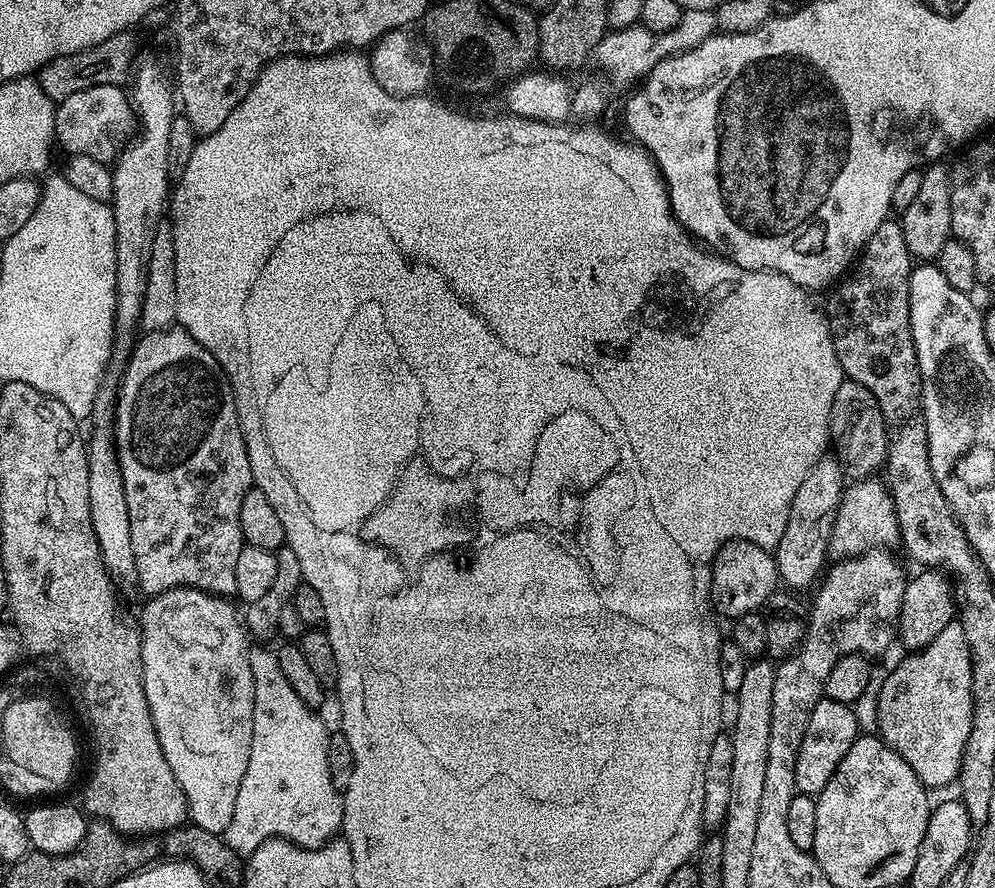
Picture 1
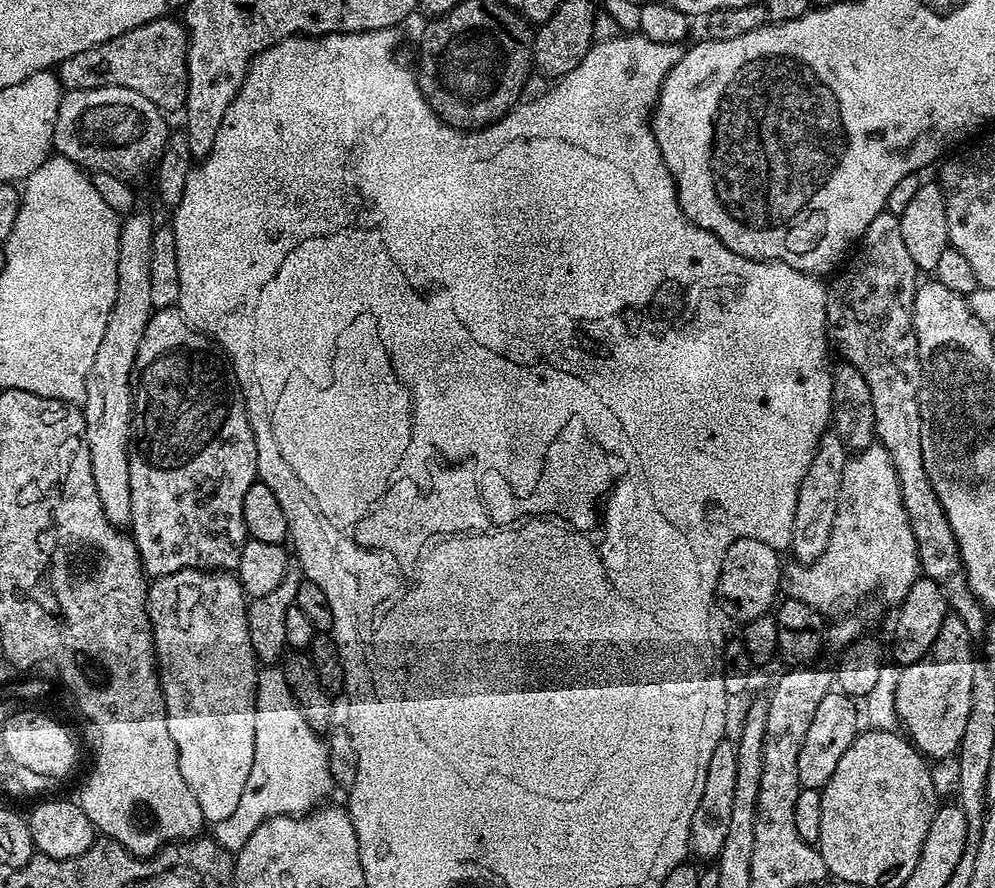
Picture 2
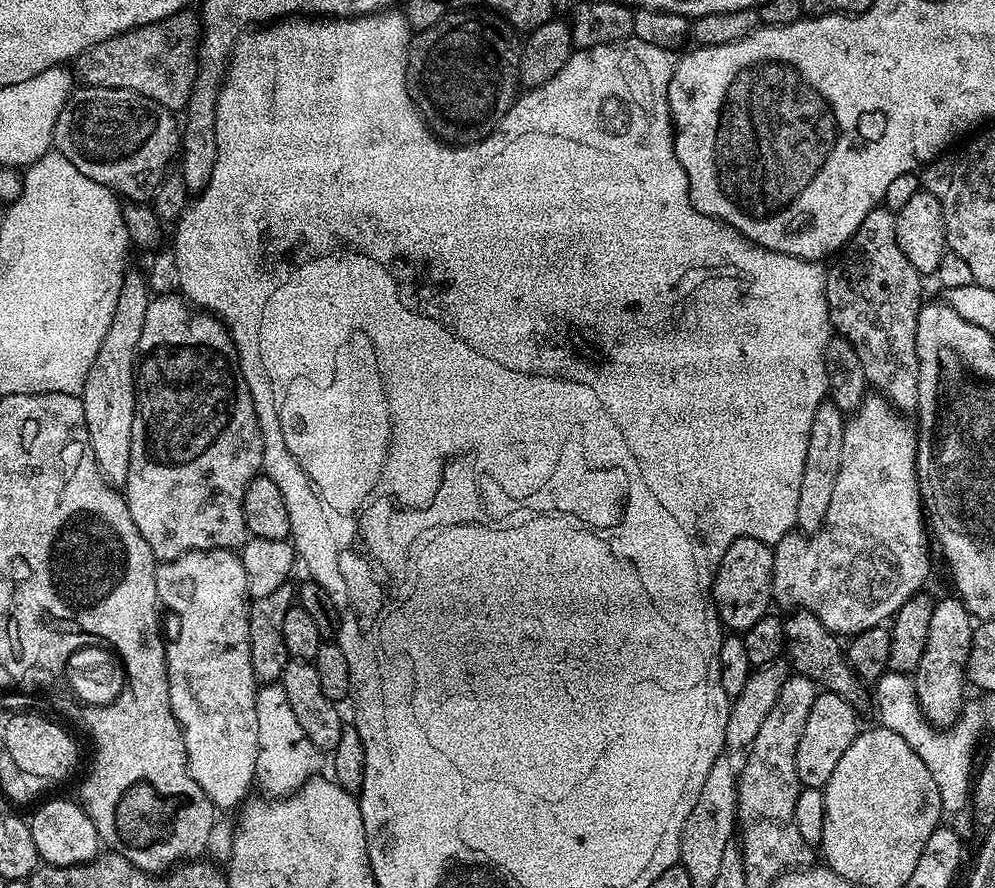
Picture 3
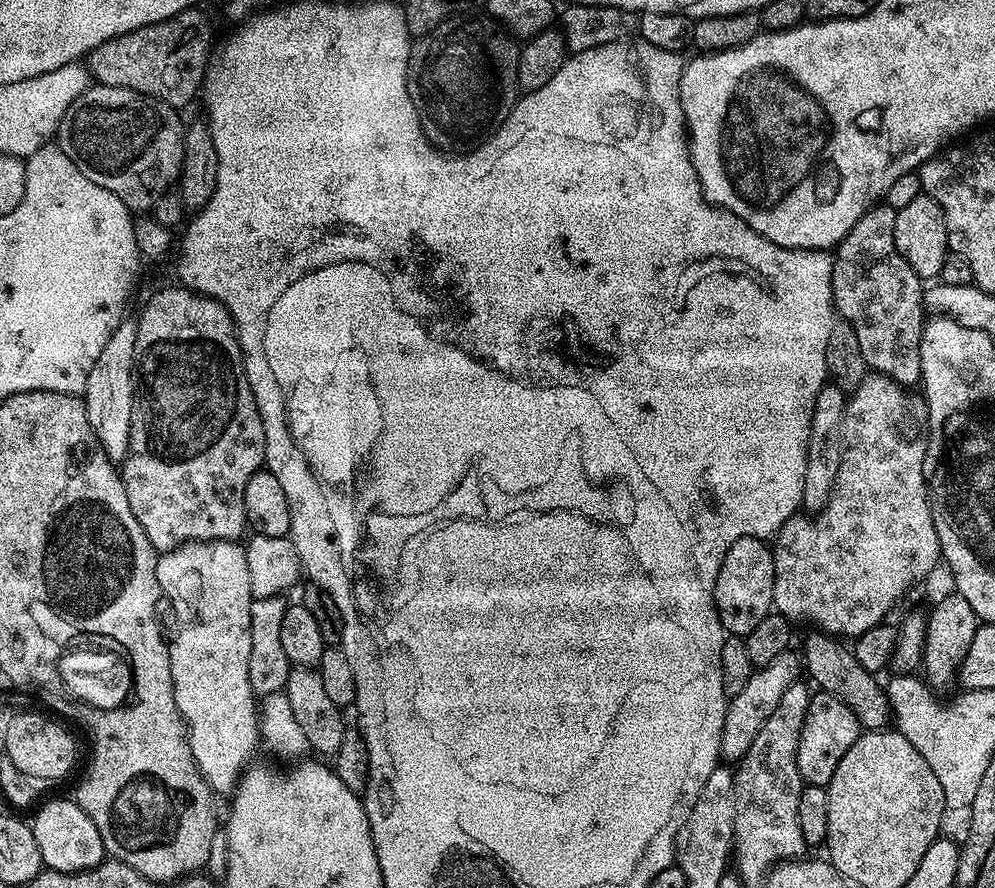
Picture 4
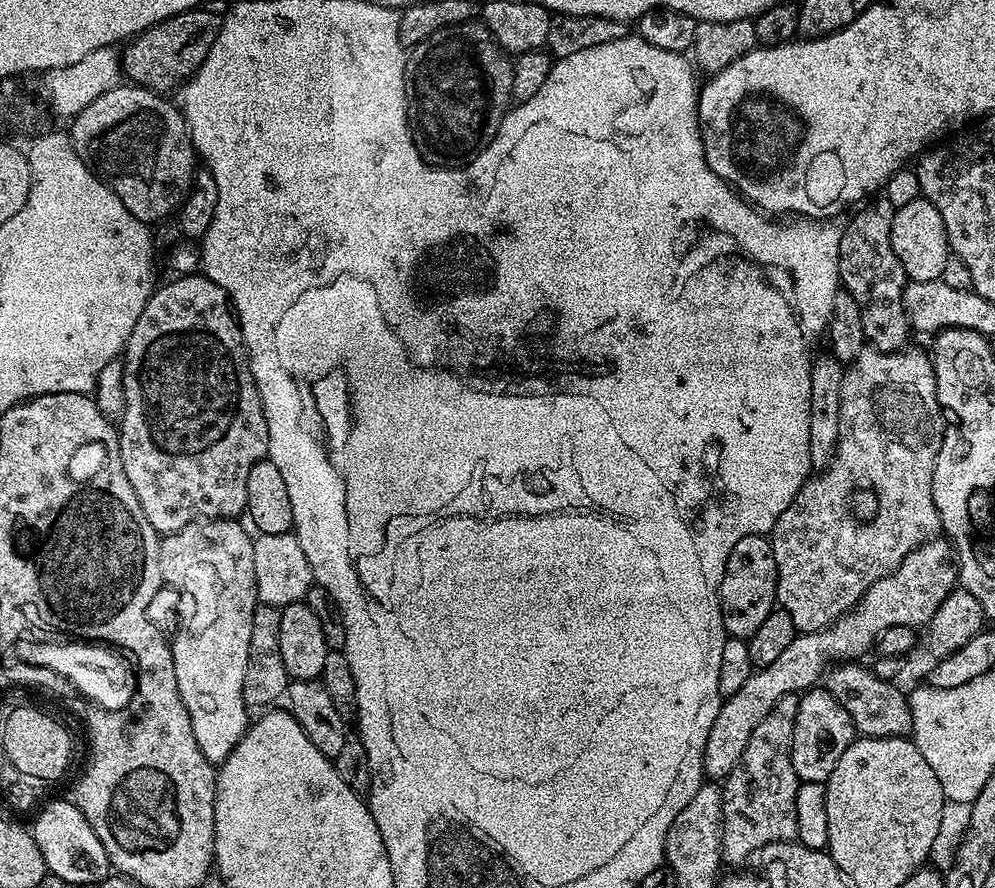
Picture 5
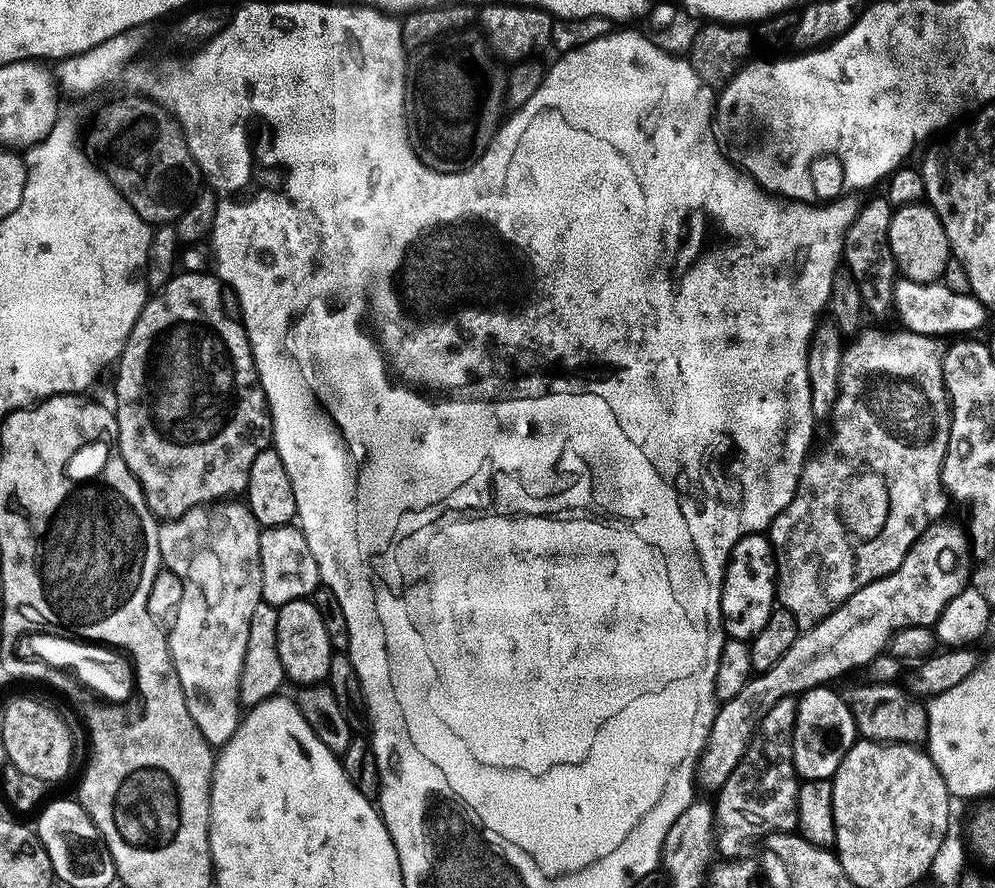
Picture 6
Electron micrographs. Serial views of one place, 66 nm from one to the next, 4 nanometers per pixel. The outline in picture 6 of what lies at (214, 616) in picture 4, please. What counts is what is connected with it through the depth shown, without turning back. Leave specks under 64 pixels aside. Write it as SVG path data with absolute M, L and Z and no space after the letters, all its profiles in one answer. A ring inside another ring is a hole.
M228 498L223 502L205 502L197 504L193 508L188 508L183 514L175 518L168 518L159 525L158 546L160 547L160 559L163 567L180 575L180 580L184 585L180 588L180 605L176 608L176 617L172 620L172 629L167 629L168 649L174 662L174 670L178 674L178 682L184 691L186 706L202 734L208 738L208 743L213 746L222 746L225 741L232 737L236 727L242 719L242 705L238 699L240 689L240 670L246 652L246 638L250 636L250 618L254 615L254 606L262 603L262 566L260 565L260 533L262 531L260 523L254 518L254 514L248 509L247 503L235 504L235 499Z

